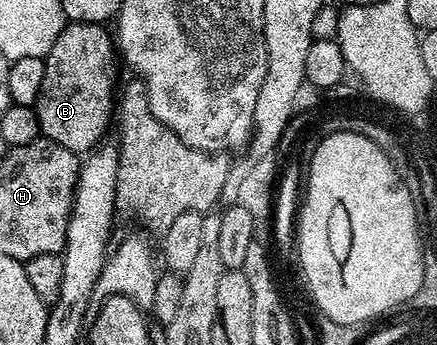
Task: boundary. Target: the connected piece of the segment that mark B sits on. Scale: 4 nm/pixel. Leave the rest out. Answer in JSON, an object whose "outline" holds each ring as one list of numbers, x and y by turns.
{"outline":[[66,23,59,38,55,38,55,46,44,57,43,86,35,105,41,136,78,154,94,151,104,141,101,139,109,123,115,120,115,40,105,30,100,24]]}

